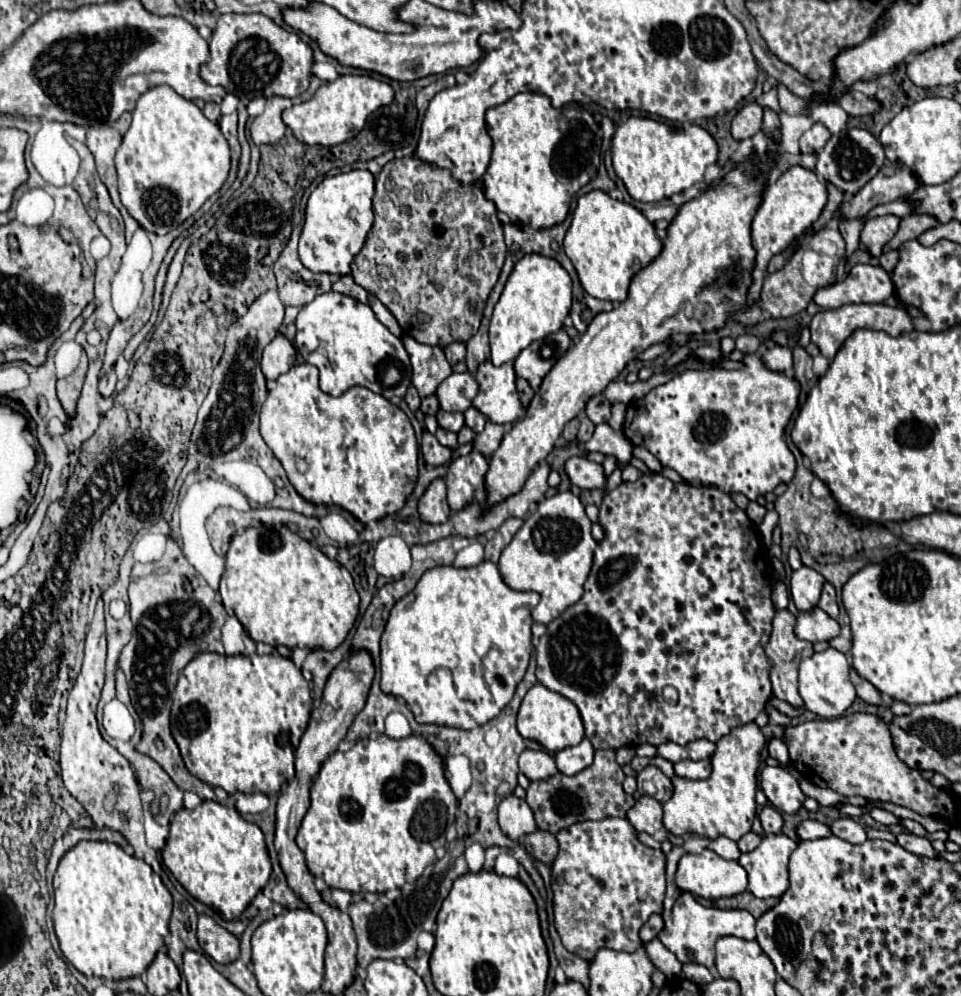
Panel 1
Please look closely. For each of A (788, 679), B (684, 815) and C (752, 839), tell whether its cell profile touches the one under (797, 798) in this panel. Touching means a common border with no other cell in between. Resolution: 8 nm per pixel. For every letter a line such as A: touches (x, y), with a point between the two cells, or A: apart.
A: apart
B: touches (758, 775)
C: apart

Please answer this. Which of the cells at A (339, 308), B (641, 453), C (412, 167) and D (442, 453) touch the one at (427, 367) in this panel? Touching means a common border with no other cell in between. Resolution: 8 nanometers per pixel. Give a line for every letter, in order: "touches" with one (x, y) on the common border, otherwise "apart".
A: touches (409, 359)
B: apart
C: touches (423, 342)
D: apart

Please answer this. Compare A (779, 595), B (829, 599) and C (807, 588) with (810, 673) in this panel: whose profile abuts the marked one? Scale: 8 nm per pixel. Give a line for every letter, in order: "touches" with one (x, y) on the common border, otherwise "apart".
A: apart
B: apart
C: apart

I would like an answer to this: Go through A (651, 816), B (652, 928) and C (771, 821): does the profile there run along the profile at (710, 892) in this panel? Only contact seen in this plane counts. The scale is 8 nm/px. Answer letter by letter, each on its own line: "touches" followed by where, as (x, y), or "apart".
A: apart
B: apart
C: apart

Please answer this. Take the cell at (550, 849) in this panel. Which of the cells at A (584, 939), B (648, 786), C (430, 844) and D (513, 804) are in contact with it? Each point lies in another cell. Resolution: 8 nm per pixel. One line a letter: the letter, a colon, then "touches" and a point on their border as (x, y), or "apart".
A: touches (558, 849)
B: apart
C: apart
D: touches (528, 833)

